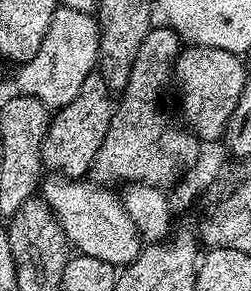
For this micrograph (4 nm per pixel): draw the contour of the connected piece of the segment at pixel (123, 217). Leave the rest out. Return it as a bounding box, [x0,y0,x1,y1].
[50,176,144,268]

